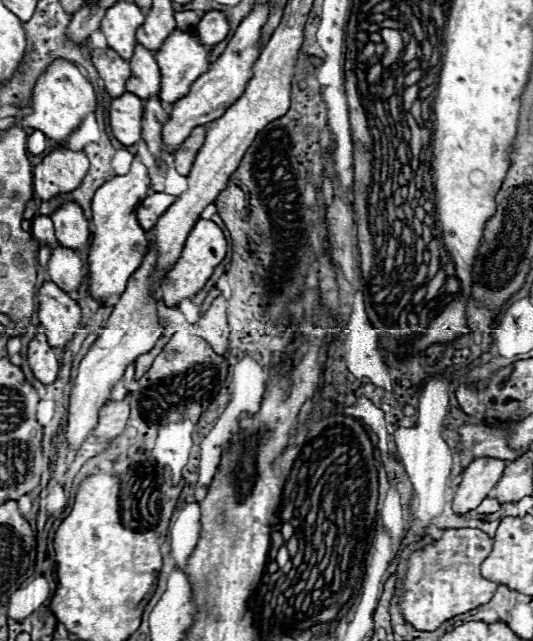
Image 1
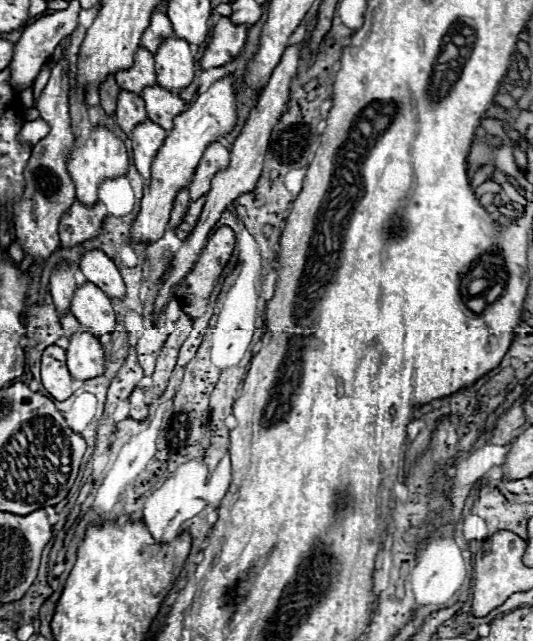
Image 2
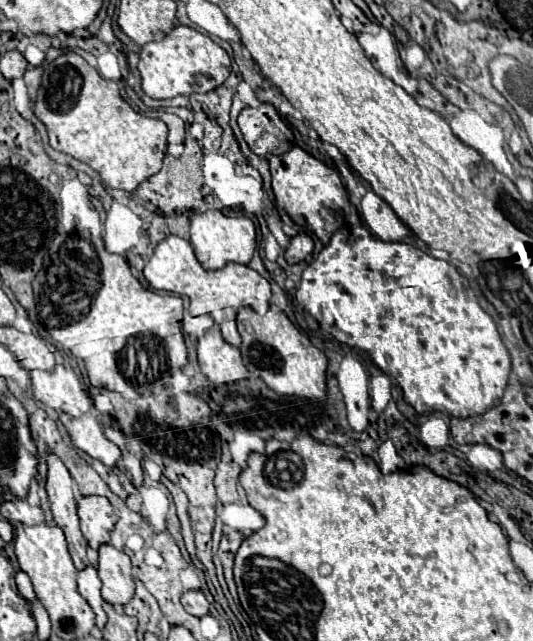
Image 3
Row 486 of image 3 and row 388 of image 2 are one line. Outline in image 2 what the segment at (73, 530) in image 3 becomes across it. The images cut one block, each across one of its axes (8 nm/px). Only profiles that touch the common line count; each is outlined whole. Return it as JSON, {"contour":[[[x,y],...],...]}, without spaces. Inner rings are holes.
{"contour":[[[48,346],[42,354],[42,384],[56,398],[66,400],[72,390],[72,376],[66,368],[66,350]]]}

